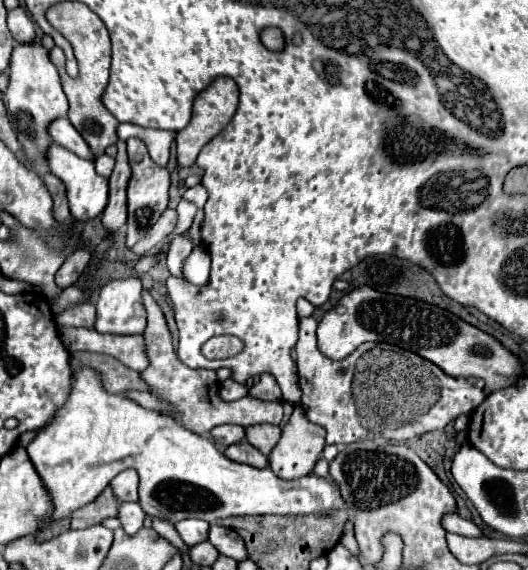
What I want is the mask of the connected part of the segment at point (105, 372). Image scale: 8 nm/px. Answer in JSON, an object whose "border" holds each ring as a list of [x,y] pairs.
{"border":[[[87,350],[71,352],[71,366],[73,368],[77,368],[77,366],[91,366],[91,368],[99,370],[101,376],[103,376],[105,390],[109,390],[109,392],[119,392],[119,394],[125,394],[129,390],[151,392],[149,384],[145,384],[145,380],[141,378],[139,372],[123,366],[113,356],[87,352]]]}

